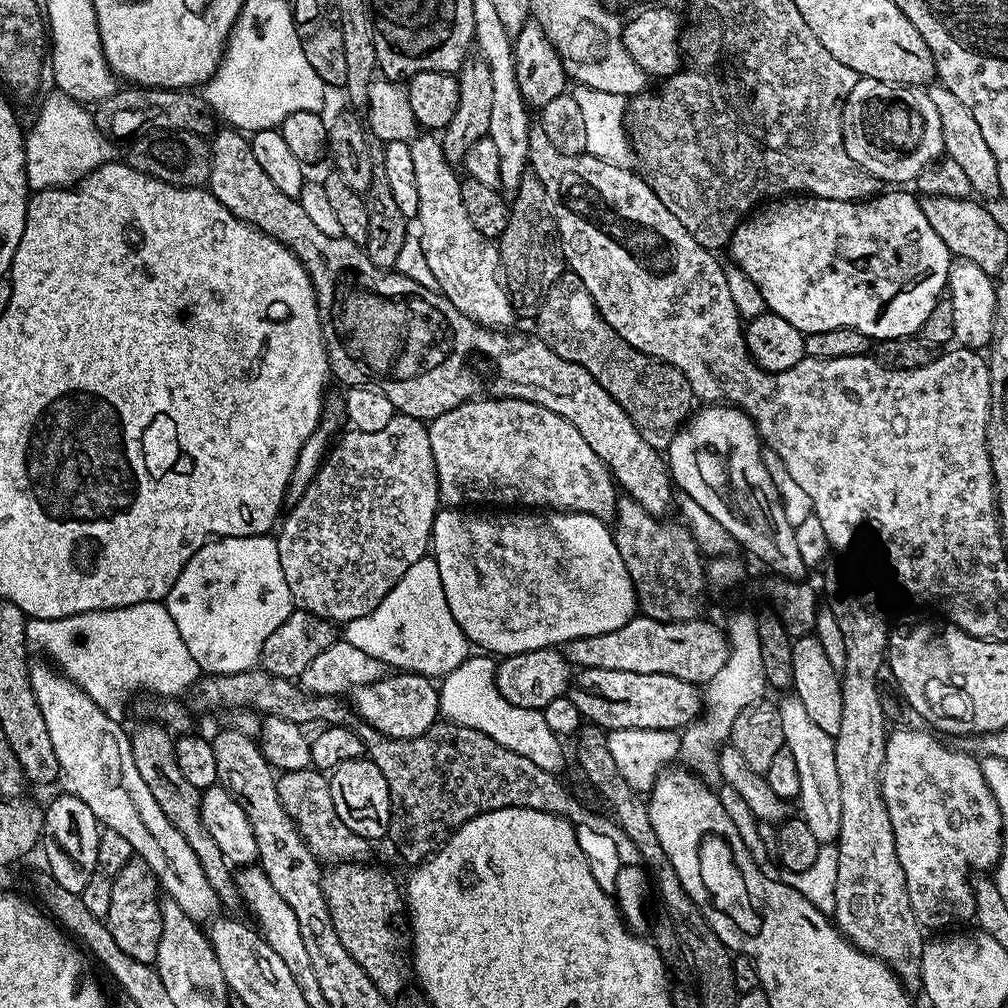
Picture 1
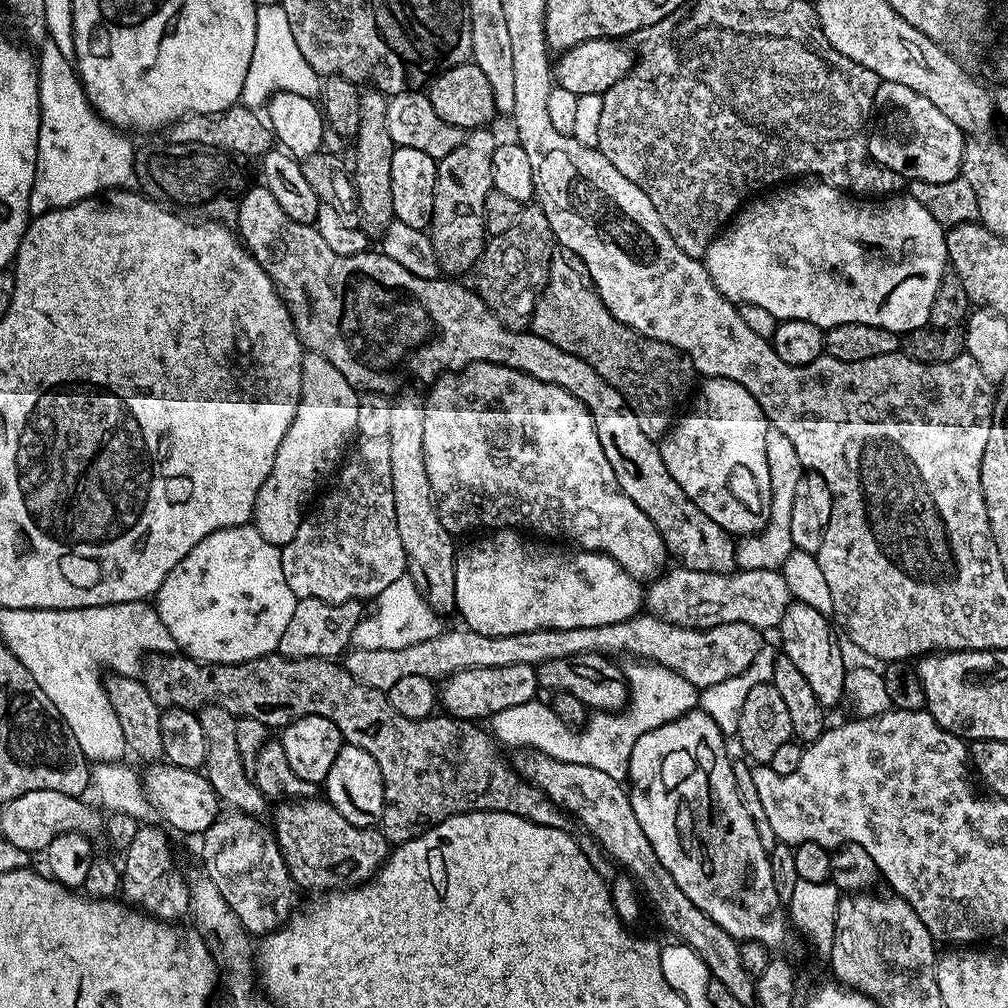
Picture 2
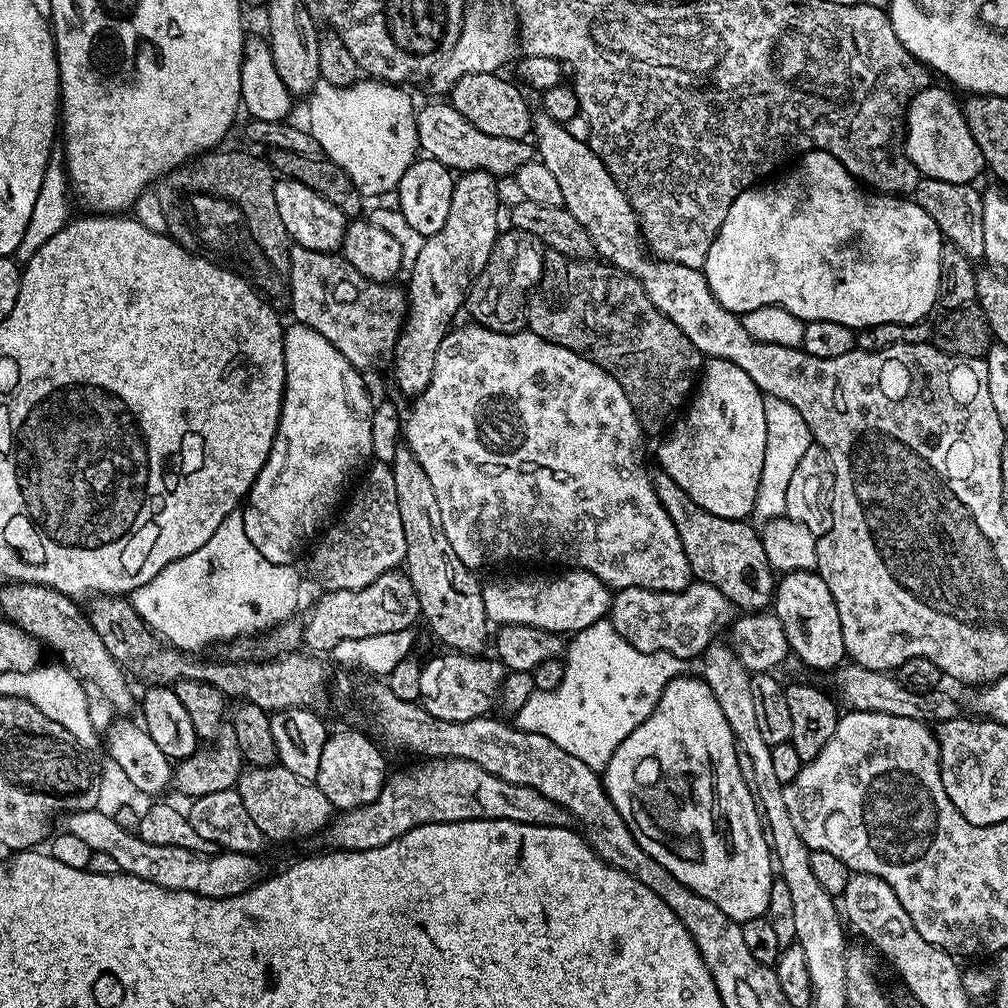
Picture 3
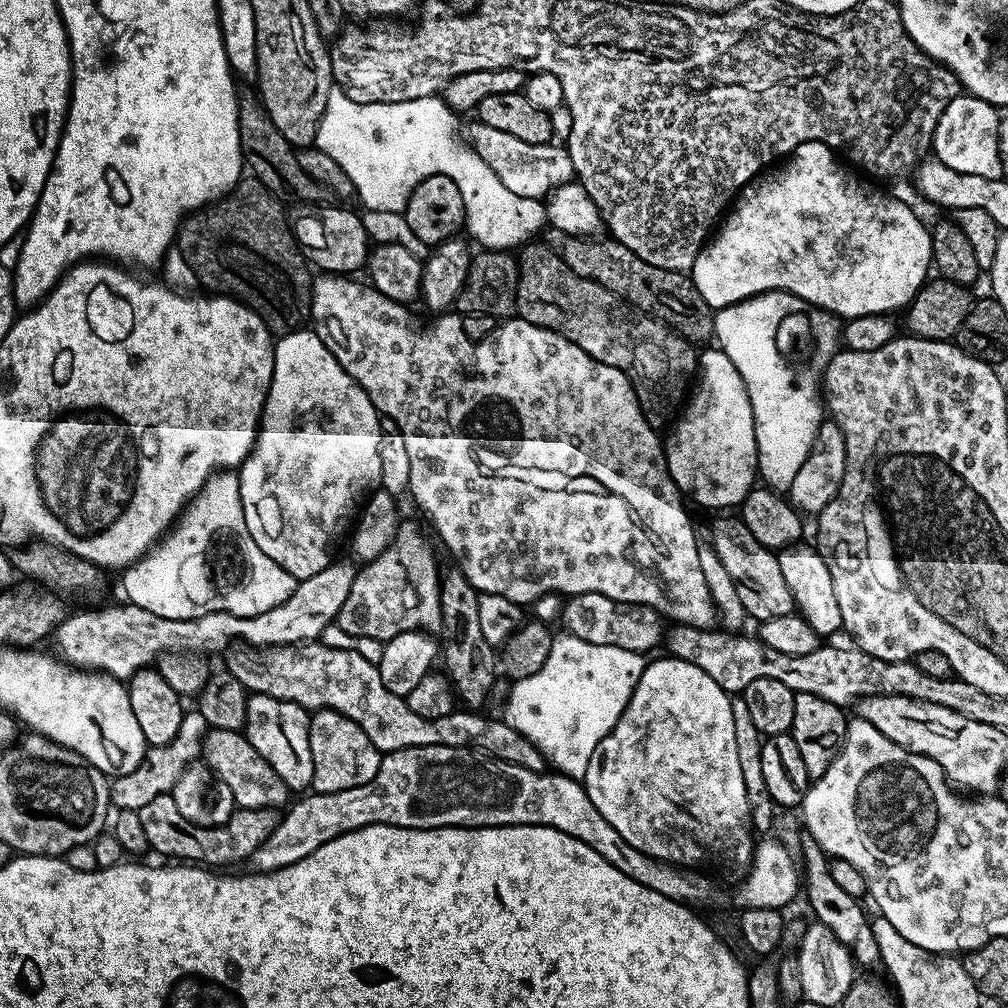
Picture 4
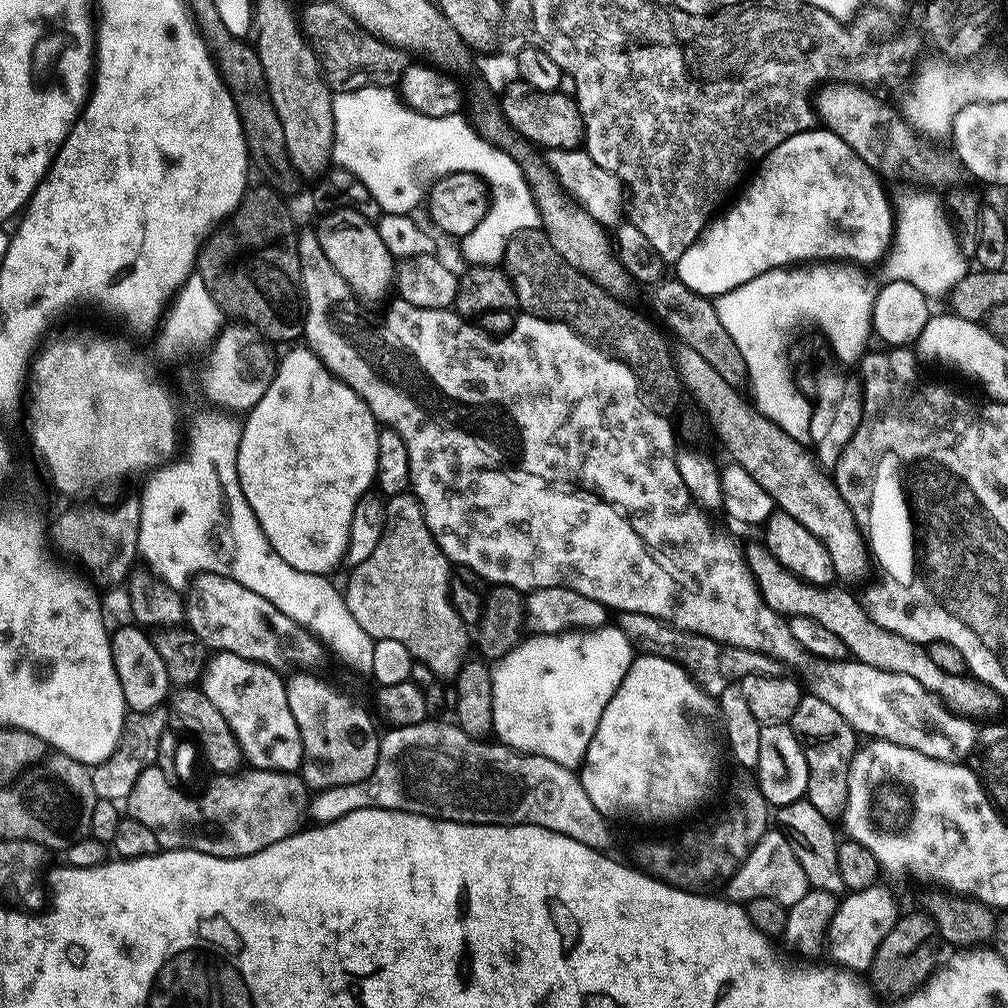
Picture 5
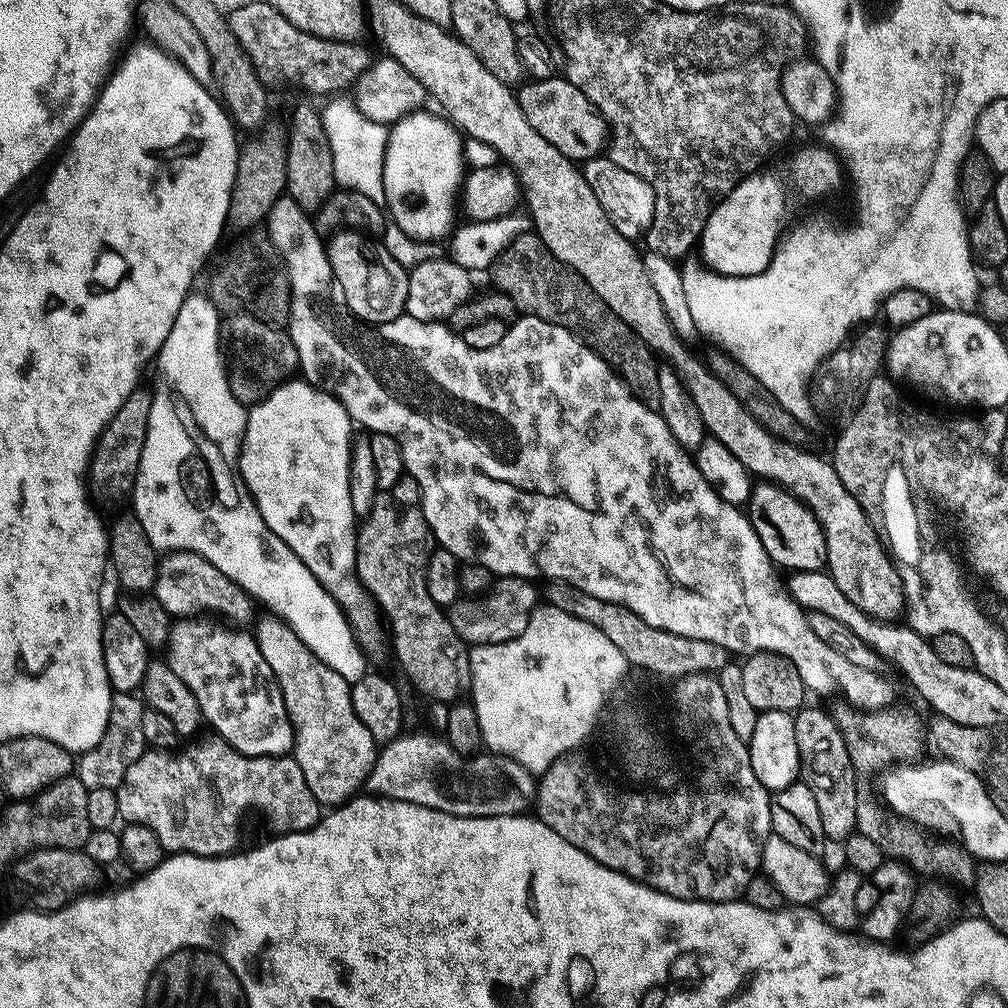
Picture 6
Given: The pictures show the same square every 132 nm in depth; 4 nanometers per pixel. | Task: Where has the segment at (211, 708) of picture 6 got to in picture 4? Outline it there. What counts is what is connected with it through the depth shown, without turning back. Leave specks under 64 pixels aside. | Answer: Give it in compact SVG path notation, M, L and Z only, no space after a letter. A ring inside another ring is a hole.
M261 692L247 697L245 722L242 729L250 746L274 766L274 772L286 782L290 790L311 789L314 758L310 754L310 716L305 708L292 700L279 700Z

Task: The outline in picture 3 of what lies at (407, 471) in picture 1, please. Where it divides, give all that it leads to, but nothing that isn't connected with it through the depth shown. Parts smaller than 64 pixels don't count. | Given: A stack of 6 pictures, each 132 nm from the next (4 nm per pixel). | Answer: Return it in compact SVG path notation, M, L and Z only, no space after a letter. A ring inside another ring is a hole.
M373 463L362 479L364 481L357 486L356 493L354 488L342 511L325 527L311 549L308 568L321 584L321 589L330 592L370 586L374 578L399 569L404 562L406 534L402 530L402 517L398 514L398 490L394 490L391 464Z

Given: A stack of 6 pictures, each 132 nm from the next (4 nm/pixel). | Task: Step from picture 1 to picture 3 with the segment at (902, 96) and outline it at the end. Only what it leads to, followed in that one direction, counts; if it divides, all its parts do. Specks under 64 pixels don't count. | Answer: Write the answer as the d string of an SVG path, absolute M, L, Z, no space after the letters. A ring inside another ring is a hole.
M929 86L921 88L911 97L906 108L908 129L902 132L902 149L904 155L914 162L921 177L938 178L942 182L973 183L976 175L985 171L986 165L974 134L970 134L968 119L964 116L961 101L955 100L949 89Z

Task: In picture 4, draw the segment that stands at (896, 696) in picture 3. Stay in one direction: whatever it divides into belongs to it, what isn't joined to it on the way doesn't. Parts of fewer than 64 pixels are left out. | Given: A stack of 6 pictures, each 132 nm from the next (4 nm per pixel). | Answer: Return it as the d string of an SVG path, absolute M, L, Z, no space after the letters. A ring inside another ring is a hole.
M675 623L672 629L669 627L666 632L666 644L668 642L666 652L667 655L675 656L677 660L685 660L698 666L698 670L710 674L710 678L714 678L714 682L718 682L718 686L722 686L722 690L729 694L743 693L744 688L750 686L750 682L754 682L754 678L774 678L774 682L782 682L784 685L790 686L792 692L818 694L818 698L826 698L826 702L834 702L841 706L855 705L856 701L863 700L865 696L905 696L922 702L934 702L934 706L946 706L946 710L958 712L966 696L966 685L963 680L959 678L930 678L930 674L922 674L922 670L918 670L915 662L906 660L886 662L860 651L855 646L847 646L848 648L821 646L810 654L791 656L790 654L782 654L779 650L770 650L770 646L766 646L758 638L752 637L751 640L746 635Z

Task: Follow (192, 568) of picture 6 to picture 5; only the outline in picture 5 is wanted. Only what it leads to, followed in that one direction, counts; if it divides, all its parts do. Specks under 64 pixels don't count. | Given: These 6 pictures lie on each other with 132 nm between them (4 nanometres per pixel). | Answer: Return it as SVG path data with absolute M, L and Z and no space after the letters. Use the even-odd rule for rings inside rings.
M202 572L191 585L191 592L192 597L188 596L186 600L186 617L192 627L191 635L205 649L238 654L277 670L285 670L291 664L296 670L312 670L326 653L325 645L308 629L295 624L266 598L228 576Z

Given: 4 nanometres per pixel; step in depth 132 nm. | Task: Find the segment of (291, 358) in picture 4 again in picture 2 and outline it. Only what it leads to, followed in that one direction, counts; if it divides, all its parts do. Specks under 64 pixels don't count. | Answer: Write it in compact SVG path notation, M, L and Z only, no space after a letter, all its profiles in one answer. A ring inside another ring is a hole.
M305 351L298 410L290 430L286 430L286 438L282 438L282 446L278 446L278 454L274 454L274 466L258 490L252 511L251 523L266 542L283 546L298 534L298 526L306 515L304 504L311 505L317 495L316 479L320 472L331 477L341 467L353 443L352 436L357 435L359 401L358 389L346 382L326 358Z

